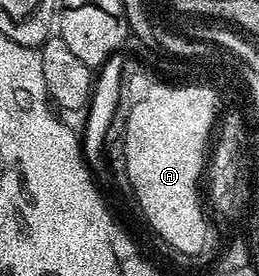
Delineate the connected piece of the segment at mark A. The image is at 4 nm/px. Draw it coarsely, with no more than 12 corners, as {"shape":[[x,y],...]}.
{"shape":[[154,82],[126,121],[140,216],[194,252],[203,82]]}

